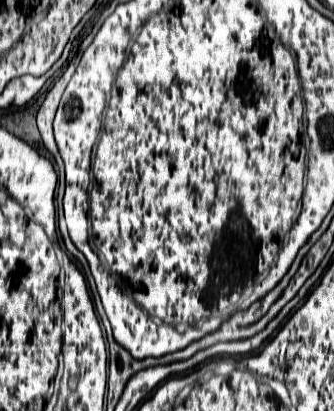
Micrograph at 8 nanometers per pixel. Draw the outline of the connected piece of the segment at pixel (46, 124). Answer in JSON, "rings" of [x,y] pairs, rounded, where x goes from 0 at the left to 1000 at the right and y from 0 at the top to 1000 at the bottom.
{"rings":[[[195,178],[183,192],[171,192],[171,202],[159,207],[159,217],[141,226],[129,255],[117,260],[117,275],[111,275],[111,309],[117,309],[117,324],[123,324],[123,338],[135,348],[135,358],[147,363],[147,372],[165,382],[171,401],[189,406],[189,392],[183,392],[183,377],[177,377],[177,363],[171,363],[171,348],[159,338],[159,285],[165,285],[165,270],[171,270],[171,255],[177,255],[177,241],[195,221],[207,202],[207,182]]]}

